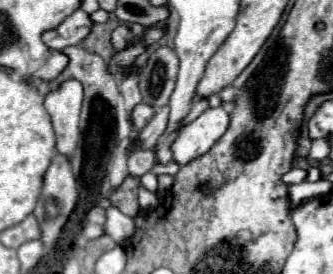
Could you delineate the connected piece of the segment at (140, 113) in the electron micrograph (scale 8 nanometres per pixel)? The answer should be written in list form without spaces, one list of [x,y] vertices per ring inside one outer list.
[[[145,102],[137,104],[135,110],[133,110],[133,124],[135,124],[135,128],[143,130],[145,124],[149,124],[149,120],[151,120],[153,114],[155,114],[155,110],[149,104],[145,104]]]

